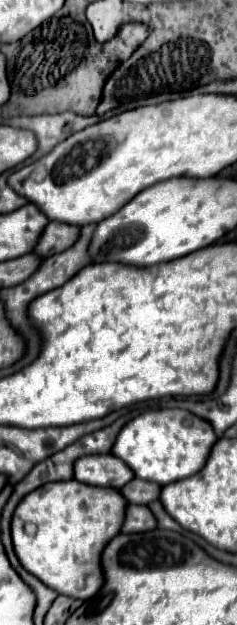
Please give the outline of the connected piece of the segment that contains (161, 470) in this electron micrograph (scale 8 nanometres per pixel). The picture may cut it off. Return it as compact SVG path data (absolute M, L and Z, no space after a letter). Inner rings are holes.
M158 409L128 421L116 439L112 453L128 463L136 477L166 485L198 473L204 467L216 439L218 435L206 419L186 409Z

